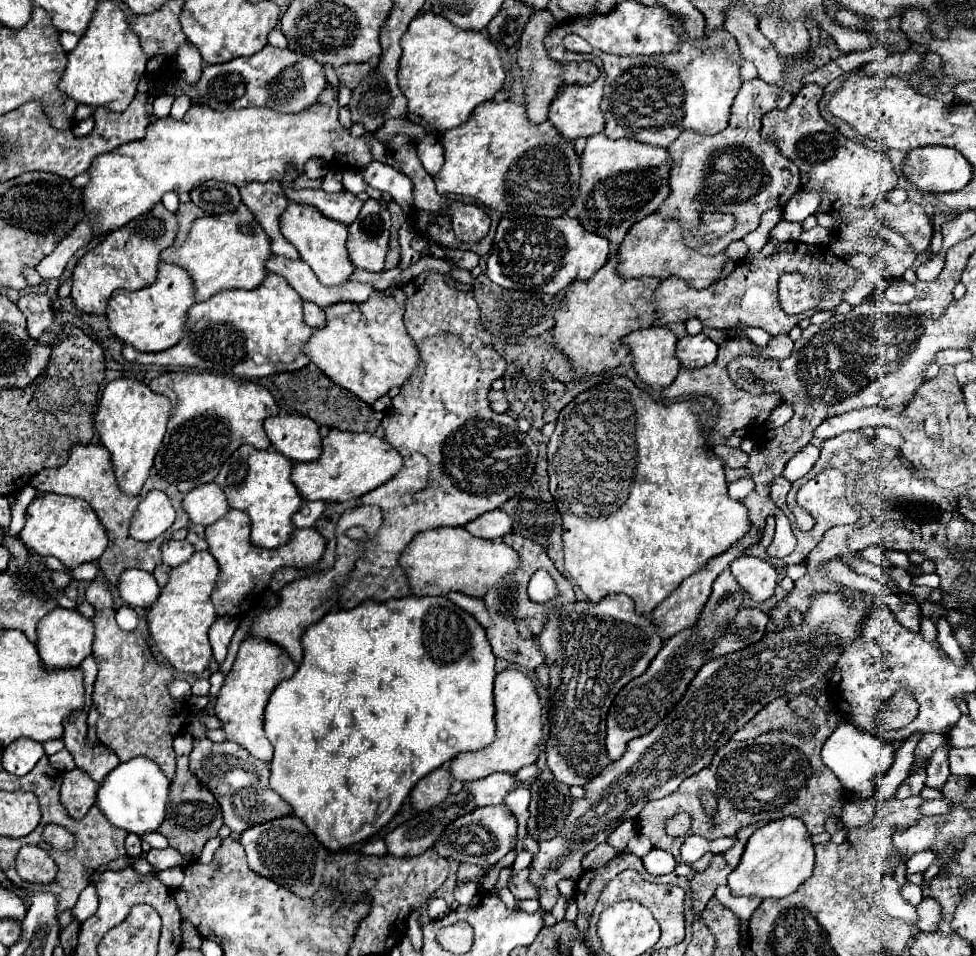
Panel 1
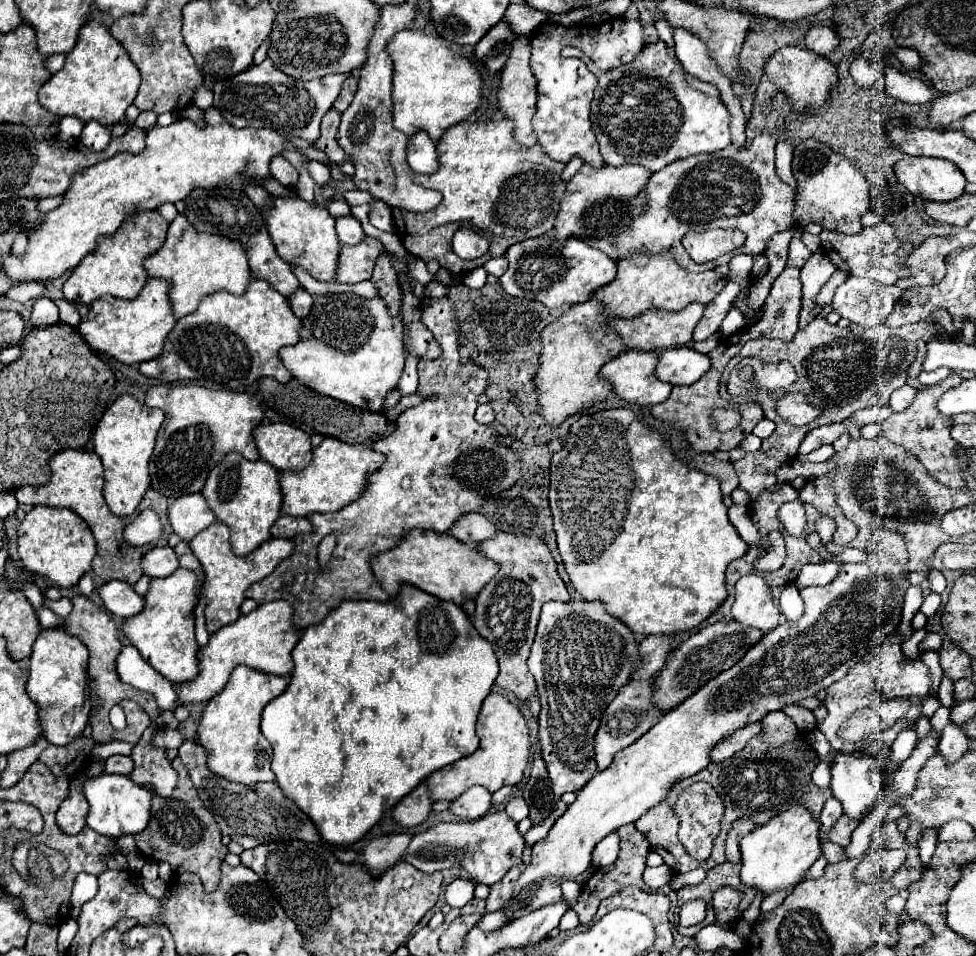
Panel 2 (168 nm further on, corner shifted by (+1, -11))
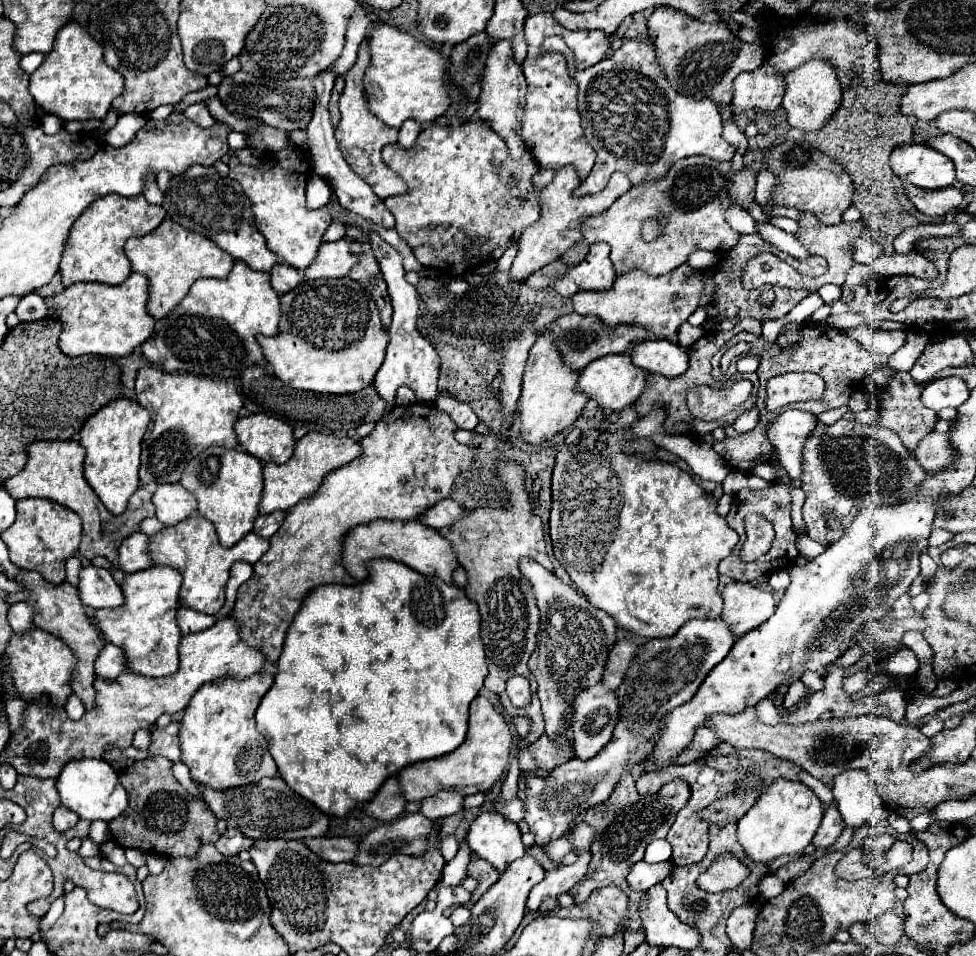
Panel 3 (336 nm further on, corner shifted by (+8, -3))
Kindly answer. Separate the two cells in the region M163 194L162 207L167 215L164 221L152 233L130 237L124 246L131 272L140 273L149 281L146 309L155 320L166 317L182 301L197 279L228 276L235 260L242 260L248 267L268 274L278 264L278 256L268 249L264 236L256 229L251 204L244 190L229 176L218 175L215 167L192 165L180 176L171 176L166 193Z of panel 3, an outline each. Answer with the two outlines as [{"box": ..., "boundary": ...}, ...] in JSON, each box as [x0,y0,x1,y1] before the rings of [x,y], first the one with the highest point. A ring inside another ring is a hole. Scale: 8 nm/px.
[{"box":[162,165,278,274],"boundary":[[[192,165],[180,176],[171,176],[163,194],[162,207],[167,217],[192,233],[211,239],[234,260],[242,260],[248,267],[268,274],[278,264],[278,256],[268,249],[264,236],[256,229],[244,190],[229,176],[218,175],[215,167]]]},{"box":[124,216,235,320],"boundary":[[[167,216],[152,233],[130,237],[124,251],[130,260],[131,272],[140,273],[149,281],[146,309],[155,320],[166,317],[182,301],[197,279],[226,277],[235,261],[211,239],[200,233],[192,233]]]}]

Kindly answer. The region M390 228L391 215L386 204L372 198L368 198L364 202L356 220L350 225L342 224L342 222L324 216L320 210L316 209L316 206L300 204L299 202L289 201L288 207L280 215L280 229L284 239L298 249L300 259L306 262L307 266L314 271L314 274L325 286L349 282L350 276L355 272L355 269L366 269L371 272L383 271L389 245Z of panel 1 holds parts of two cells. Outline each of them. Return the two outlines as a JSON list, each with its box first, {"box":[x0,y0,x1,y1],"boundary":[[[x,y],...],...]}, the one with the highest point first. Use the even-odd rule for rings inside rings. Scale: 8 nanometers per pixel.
[{"box":[346,198,391,269],"boundary":[[[368,198],[354,223],[349,225],[346,248],[355,269],[384,269],[391,228],[386,204]]]},{"box":[280,201,355,286],"boundary":[[[289,201],[288,207],[280,215],[280,229],[284,239],[298,249],[300,259],[314,271],[322,284],[334,286],[349,282],[351,274],[355,272],[346,248],[349,225],[324,216],[316,206]]]}]

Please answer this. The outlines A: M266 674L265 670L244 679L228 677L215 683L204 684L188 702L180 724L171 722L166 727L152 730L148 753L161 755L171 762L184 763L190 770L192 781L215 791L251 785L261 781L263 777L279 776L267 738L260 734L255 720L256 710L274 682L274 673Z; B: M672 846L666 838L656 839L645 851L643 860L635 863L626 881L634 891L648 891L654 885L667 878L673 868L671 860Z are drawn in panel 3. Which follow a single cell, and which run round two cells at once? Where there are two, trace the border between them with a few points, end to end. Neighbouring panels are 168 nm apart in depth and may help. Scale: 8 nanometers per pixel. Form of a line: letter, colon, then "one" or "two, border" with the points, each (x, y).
A: two, border (179, 724), (178, 746), (180, 749), (180, 761)
B: two, border (643, 860), (650, 863), (670, 860)

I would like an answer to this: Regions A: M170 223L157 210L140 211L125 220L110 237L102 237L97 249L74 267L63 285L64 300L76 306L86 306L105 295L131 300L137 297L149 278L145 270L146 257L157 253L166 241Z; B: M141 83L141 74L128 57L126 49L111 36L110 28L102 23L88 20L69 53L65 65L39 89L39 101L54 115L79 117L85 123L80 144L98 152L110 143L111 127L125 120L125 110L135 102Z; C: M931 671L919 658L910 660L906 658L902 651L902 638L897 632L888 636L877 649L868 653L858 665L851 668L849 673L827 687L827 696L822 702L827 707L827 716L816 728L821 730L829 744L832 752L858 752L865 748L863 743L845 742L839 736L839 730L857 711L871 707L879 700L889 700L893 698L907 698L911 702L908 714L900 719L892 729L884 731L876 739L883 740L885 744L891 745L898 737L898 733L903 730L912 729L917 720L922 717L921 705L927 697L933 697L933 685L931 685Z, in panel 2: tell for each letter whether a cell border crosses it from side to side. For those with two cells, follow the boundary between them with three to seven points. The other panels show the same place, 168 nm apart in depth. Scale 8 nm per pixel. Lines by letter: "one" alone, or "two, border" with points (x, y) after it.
A: one
B: two, border (85, 123), (93, 119), (110, 128)
C: one

